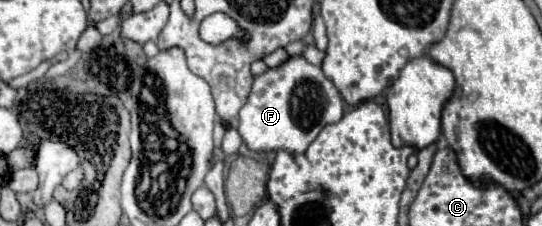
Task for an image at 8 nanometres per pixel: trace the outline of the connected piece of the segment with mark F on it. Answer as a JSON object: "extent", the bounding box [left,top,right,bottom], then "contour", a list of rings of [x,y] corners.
{"extent":[239,57,343,153],"contour":[[[289,57],[283,65],[269,69],[253,81],[251,95],[239,111],[239,135],[251,151],[289,151],[303,153],[321,129],[343,117],[343,99],[337,87],[323,75],[321,67],[311,65],[305,57]]]}

